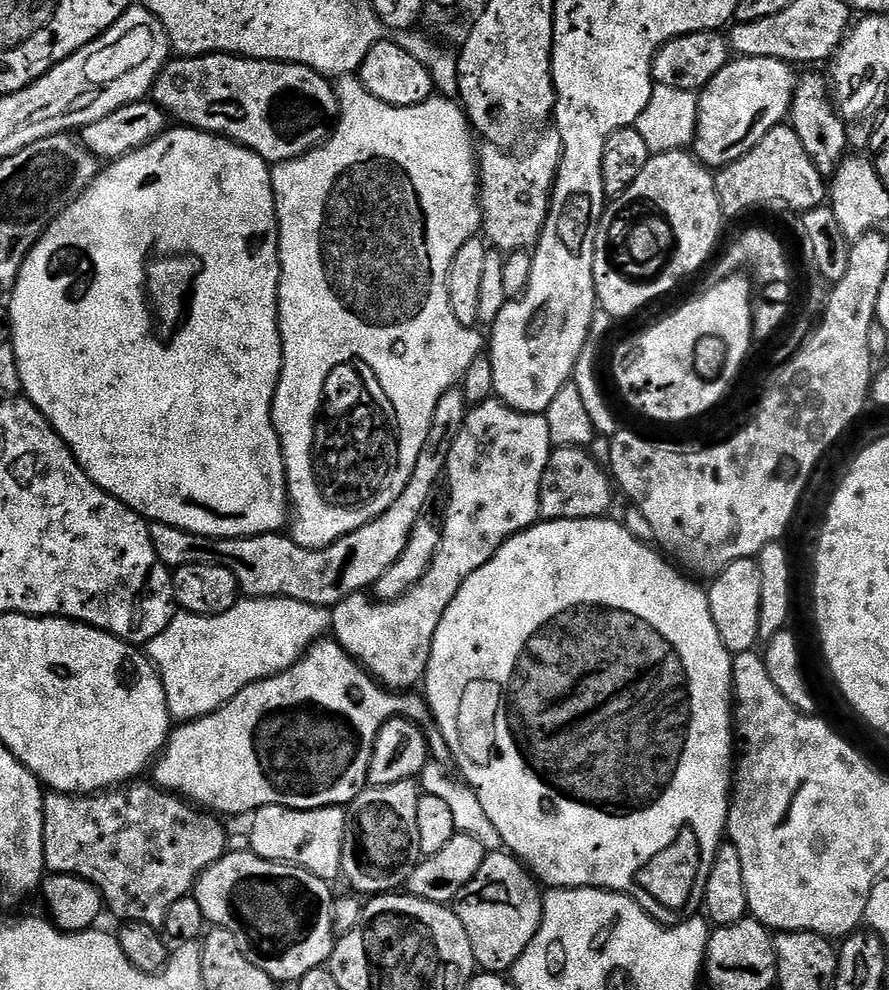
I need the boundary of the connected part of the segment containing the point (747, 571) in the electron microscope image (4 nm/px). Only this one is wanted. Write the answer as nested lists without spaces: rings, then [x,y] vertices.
[[[755,559],[730,562],[730,566],[720,569],[709,584],[712,585],[707,585],[706,591],[714,626],[718,626],[718,638],[722,638],[730,653],[753,651],[761,643],[762,570],[759,563]]]

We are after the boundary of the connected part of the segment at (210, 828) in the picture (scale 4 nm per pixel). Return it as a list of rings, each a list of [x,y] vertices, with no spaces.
[[[132,782],[127,786],[109,788],[103,792],[91,794],[73,794],[70,792],[49,791],[44,797],[44,867],[49,873],[62,876],[81,876],[86,882],[94,884],[104,899],[107,911],[113,912],[120,922],[135,922],[149,924],[151,928],[163,929],[166,910],[178,898],[189,895],[195,889],[196,877],[205,872],[215,860],[221,860],[229,851],[229,829],[220,825],[221,817],[207,810],[201,810],[197,805],[187,801],[183,796],[177,796],[174,792],[165,792],[163,788],[157,788],[155,783],[140,784]]]

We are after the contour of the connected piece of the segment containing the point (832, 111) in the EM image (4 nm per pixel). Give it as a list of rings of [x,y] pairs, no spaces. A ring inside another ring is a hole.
[[[808,70],[805,76],[801,75],[796,82],[796,89],[792,95],[792,105],[788,111],[788,120],[794,134],[798,134],[802,141],[802,147],[806,154],[810,154],[810,162],[818,166],[820,175],[828,178],[836,171],[838,165],[849,155],[848,124],[845,117],[836,110],[832,99],[830,84],[816,73],[816,70]]]

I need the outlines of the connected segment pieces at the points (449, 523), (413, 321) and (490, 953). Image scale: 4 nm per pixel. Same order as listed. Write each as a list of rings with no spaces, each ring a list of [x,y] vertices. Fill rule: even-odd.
[[[499,398],[483,400],[481,404],[469,407],[462,430],[452,440],[446,480],[448,476],[448,509],[444,512],[444,524],[440,528],[438,550],[422,578],[409,592],[396,600],[379,601],[368,594],[347,596],[341,604],[331,609],[331,635],[337,644],[344,647],[346,655],[357,660],[373,680],[389,690],[412,690],[421,683],[430,662],[430,650],[438,622],[446,614],[446,606],[454,602],[454,594],[502,545],[520,532],[540,520],[540,487],[542,474],[552,456],[554,445],[550,438],[550,426],[543,414],[535,416],[514,410],[503,404]]]
[[[359,78],[341,79],[335,85],[335,90],[336,101],[340,103],[340,114],[331,136],[323,144],[311,148],[304,156],[271,165],[276,221],[280,235],[278,310],[282,338],[282,370],[272,403],[272,421],[278,434],[278,442],[282,446],[282,462],[286,470],[290,535],[298,546],[310,550],[330,546],[346,534],[366,526],[372,520],[373,513],[381,506],[394,506],[396,497],[402,494],[402,490],[406,490],[412,464],[418,462],[418,454],[422,454],[422,446],[426,446],[426,434],[430,434],[430,422],[434,422],[434,409],[438,407],[438,398],[442,398],[446,390],[463,381],[464,372],[470,362],[474,362],[474,358],[481,355],[486,344],[485,337],[483,340],[476,328],[462,326],[462,322],[454,318],[448,293],[448,271],[450,262],[454,262],[454,254],[458,254],[458,250],[462,250],[462,246],[466,246],[466,242],[473,239],[482,228],[478,148],[477,145],[472,145],[474,129],[463,107],[455,99],[447,100],[440,94],[414,106],[390,106],[374,98],[374,94],[366,90]],[[360,415],[364,415],[368,424],[360,424]],[[340,495],[352,500],[349,508],[339,508],[336,505],[333,496]]]
[[[504,850],[488,852],[478,874],[456,896],[454,911],[466,938],[470,938],[477,969],[504,974],[522,958],[526,946],[538,934],[544,917],[542,888],[515,856]]]

